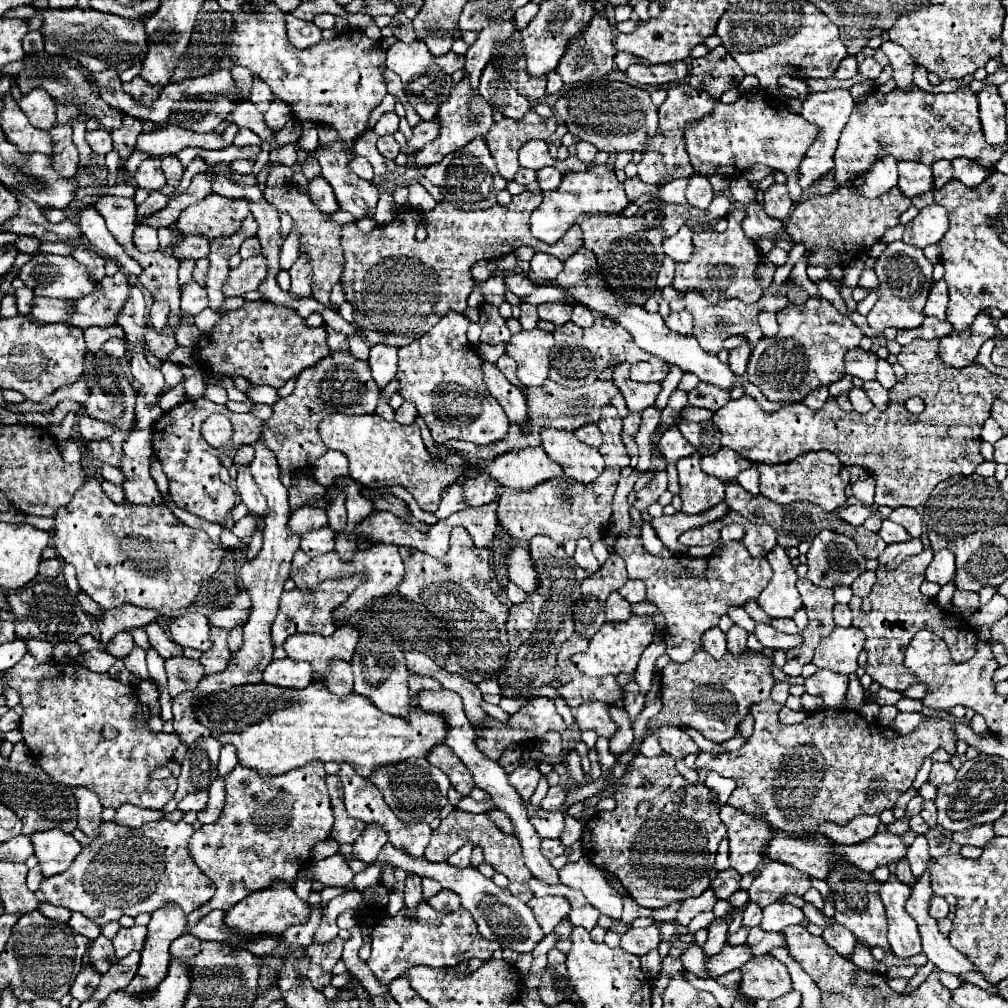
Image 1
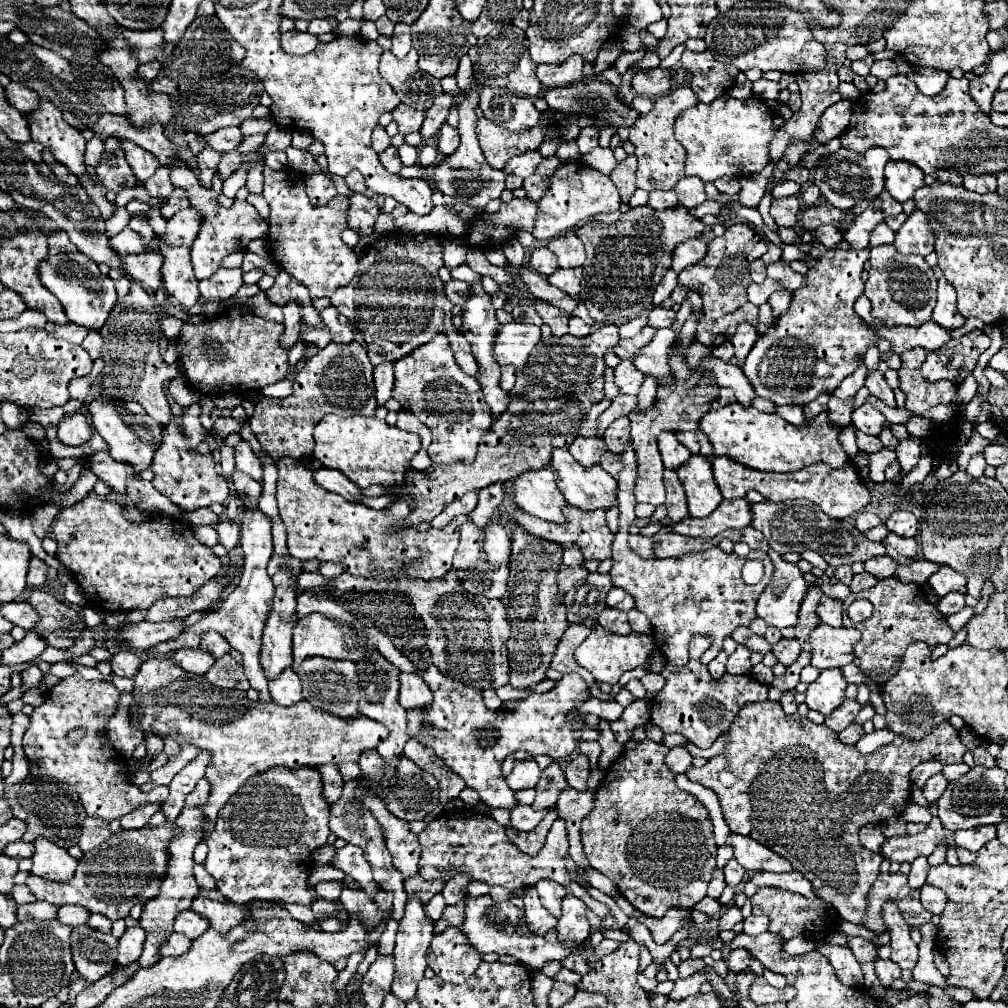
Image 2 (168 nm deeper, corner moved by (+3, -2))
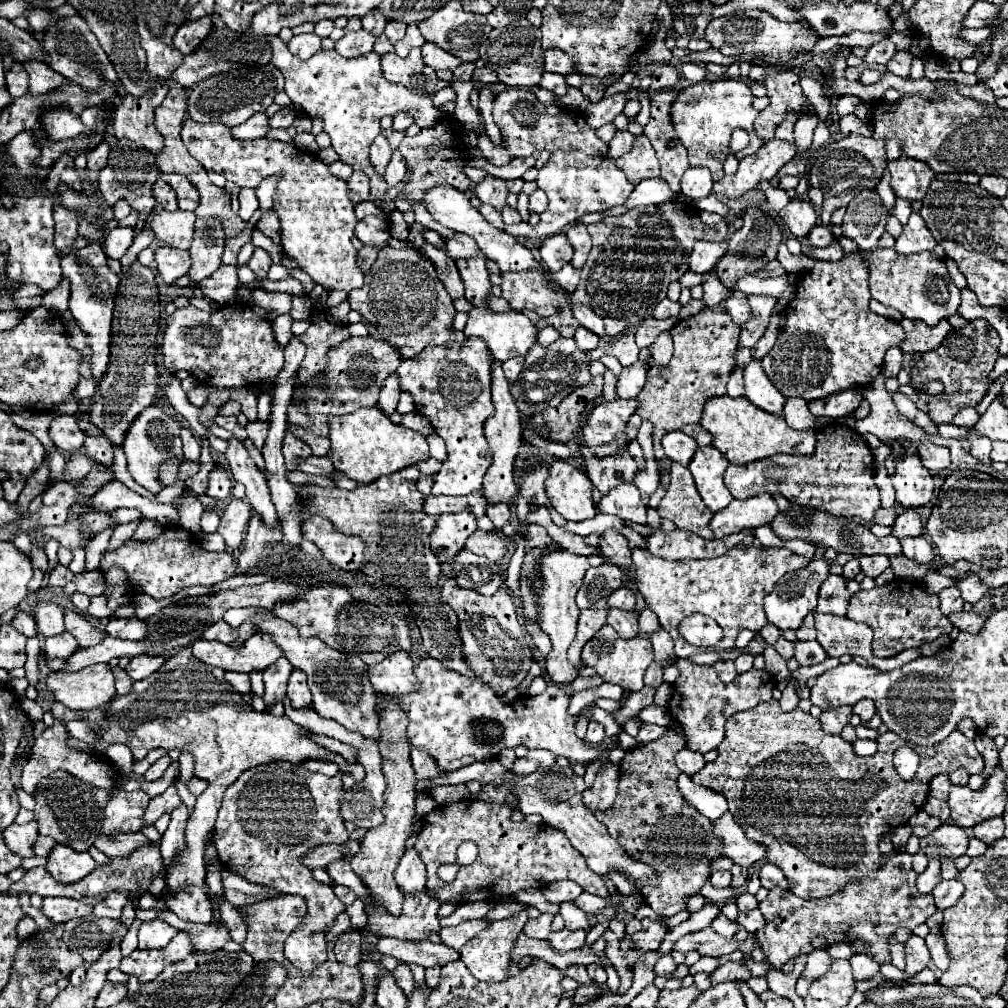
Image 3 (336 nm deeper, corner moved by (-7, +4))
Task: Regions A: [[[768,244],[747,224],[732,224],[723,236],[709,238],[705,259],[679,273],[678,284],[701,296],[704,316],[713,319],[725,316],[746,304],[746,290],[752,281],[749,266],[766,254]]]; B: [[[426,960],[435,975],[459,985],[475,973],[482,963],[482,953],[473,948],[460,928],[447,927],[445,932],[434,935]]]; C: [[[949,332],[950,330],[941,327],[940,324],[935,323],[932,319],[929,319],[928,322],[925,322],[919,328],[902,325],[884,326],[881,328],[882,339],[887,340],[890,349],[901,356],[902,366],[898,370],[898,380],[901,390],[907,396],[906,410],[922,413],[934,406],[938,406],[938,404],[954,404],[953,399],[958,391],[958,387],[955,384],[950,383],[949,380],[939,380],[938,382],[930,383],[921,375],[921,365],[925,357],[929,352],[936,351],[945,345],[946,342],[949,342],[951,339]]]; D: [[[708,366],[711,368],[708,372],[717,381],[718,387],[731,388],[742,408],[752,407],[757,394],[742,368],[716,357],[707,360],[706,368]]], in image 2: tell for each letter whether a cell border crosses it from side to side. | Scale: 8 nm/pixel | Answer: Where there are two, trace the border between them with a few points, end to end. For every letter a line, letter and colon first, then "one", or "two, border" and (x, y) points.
A: one
B: one
C: two, border (927, 353), (921, 347), (911, 347), (899, 354)
D: one

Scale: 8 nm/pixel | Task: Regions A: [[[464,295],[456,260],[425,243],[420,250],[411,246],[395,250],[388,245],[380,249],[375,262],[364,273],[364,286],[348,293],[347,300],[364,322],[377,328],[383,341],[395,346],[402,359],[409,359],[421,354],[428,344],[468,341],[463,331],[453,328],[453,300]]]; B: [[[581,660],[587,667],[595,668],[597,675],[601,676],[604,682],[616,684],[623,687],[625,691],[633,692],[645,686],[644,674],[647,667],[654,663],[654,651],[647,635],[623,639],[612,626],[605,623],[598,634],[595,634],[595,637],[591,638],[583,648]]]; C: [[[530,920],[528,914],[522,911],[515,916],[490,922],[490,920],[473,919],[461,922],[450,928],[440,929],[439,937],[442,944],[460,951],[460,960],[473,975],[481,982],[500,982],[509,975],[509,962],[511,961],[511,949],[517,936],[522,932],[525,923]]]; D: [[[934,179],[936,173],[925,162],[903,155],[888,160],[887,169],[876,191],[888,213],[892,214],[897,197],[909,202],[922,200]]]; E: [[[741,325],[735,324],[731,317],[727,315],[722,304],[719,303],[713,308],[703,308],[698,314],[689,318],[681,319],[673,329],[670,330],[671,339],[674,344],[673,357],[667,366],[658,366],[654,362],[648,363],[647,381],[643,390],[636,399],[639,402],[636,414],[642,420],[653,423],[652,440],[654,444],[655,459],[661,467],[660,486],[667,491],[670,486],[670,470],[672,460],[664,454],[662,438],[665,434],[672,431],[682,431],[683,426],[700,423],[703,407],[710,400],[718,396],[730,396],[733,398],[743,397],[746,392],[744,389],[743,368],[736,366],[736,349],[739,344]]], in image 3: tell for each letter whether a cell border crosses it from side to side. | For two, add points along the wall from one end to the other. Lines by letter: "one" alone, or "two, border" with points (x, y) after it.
A: two, border (420, 250), (433, 264), (437, 277), (453, 299)
B: one
C: two, border (492, 923), (468, 940), (462, 946), (461, 951)
D: two, border (887, 168), (891, 189), (897, 196)
E: two, border (736, 367), (730, 372), (728, 377), (725, 387), (726, 394)

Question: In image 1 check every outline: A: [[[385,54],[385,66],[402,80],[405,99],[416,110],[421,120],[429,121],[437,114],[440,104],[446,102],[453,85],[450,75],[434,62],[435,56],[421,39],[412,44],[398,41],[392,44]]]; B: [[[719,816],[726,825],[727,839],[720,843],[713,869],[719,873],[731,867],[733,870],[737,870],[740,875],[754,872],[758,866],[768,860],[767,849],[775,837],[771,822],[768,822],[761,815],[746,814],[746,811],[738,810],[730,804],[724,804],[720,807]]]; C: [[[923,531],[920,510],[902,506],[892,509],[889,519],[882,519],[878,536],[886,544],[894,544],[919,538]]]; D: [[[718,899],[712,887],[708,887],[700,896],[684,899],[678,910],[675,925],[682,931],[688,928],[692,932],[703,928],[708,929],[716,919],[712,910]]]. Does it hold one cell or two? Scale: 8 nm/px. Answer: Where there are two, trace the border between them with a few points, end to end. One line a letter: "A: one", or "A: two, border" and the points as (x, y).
A: one
B: two, border (727, 838), (728, 858), (731, 866)
C: two, border (888, 519), (899, 523), (913, 537)
D: two, border (711, 911), (699, 912), (690, 921), (689, 928)

